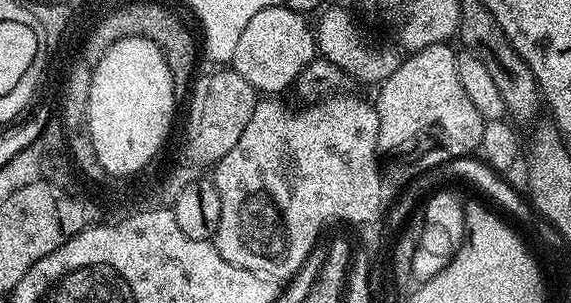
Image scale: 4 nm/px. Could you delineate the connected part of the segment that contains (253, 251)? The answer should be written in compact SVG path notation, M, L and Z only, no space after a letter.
M335 93L309 105L302 105L304 107L299 111L286 103L281 103L280 100L278 97L259 98L257 105L252 109L252 118L248 121L248 126L244 129L244 133L240 133L240 141L236 141L236 146L228 153L224 153L224 157L213 168L214 175L212 174L216 193L220 193L220 221L212 240L214 248L218 250L220 257L224 257L224 261L236 265L239 271L251 271L256 276L265 275L266 278L275 281L292 278L296 269L304 265L304 257L308 257L307 247L322 220L330 219L330 216L338 218L340 215L342 217L338 220L339 223L345 223L346 219L367 219L374 215L378 206L378 182L375 175L378 166L374 164L373 158L376 148L375 136L379 125L377 106L370 104L369 107L356 96L342 93Z

